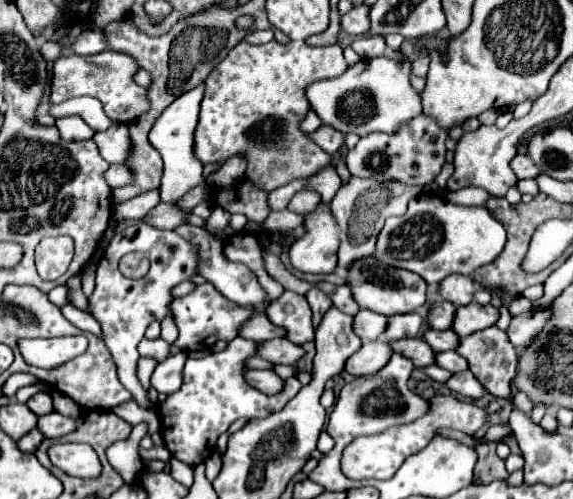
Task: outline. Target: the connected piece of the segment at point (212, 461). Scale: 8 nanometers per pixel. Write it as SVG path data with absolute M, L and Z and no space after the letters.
M214 452L208 460L206 460L206 478L210 480L210 482L214 482L216 480L216 474L220 472L220 468L222 468L222 460L220 460L222 456L218 454L218 452Z

